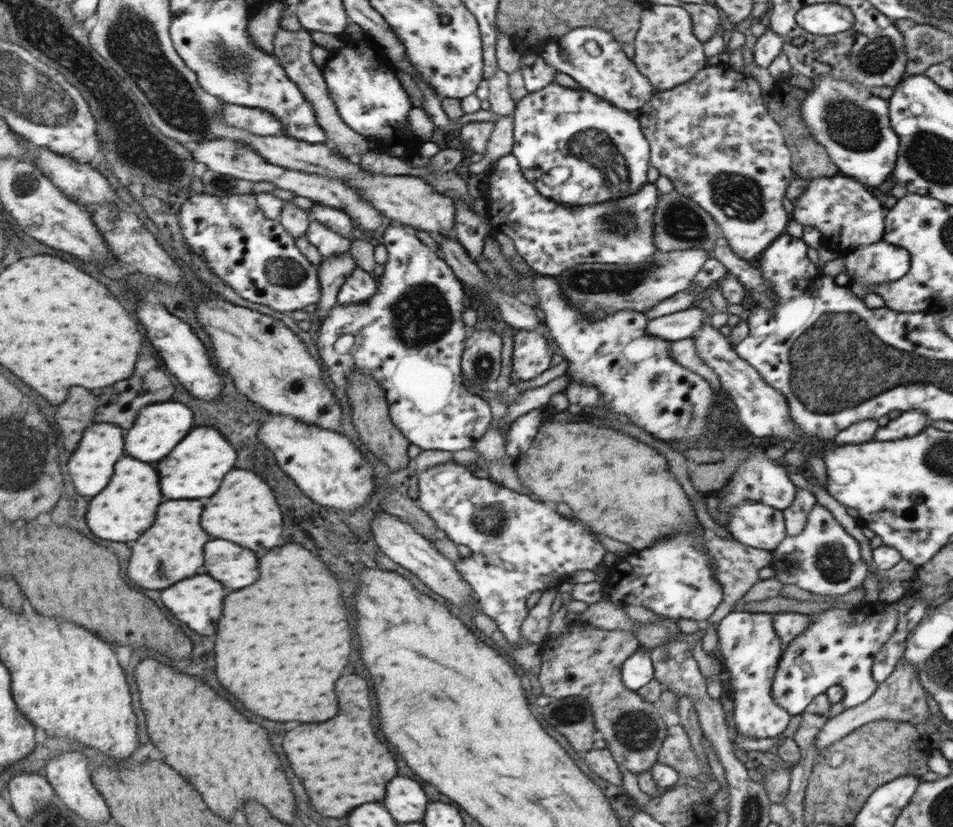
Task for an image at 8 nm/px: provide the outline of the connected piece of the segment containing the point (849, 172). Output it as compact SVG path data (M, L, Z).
M831 72L814 77L813 83L802 107L803 122L812 137L824 146L831 161L839 165L841 175L862 182L866 188L882 185L899 156L897 132L890 128L888 118L888 100L850 81L836 79Z

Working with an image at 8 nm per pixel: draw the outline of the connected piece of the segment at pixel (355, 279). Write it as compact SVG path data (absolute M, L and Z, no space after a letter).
M356 266L348 282L342 286L339 294L339 304L350 306L350 304L362 304L376 294L379 288L378 279L371 273L364 271L360 266Z

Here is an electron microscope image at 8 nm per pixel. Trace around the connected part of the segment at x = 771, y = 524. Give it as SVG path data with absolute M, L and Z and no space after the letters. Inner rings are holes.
M750 499L730 509L726 529L738 542L771 552L787 536L783 510Z

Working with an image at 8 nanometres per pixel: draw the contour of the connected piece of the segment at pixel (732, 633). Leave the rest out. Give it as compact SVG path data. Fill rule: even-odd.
M732 611L722 618L717 628L718 649L721 651L718 659L724 666L724 671L730 673L730 684L734 692L734 720L737 733L745 738L774 739L787 728L791 714L776 703L771 694L772 683L783 645L773 625L773 615L770 613L752 613Z

